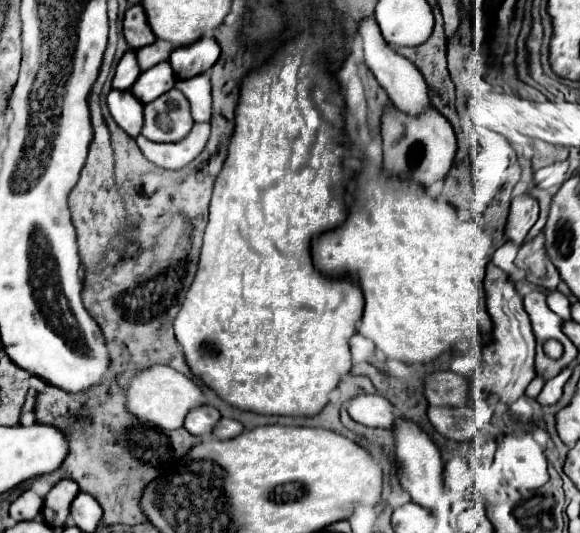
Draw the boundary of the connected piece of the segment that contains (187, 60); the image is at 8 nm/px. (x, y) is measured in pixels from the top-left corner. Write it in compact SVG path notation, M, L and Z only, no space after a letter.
M202 38L190 46L176 48L170 54L170 64L176 78L192 78L194 74L202 74L210 66L214 66L218 54L220 54L220 46L216 44L216 40Z

